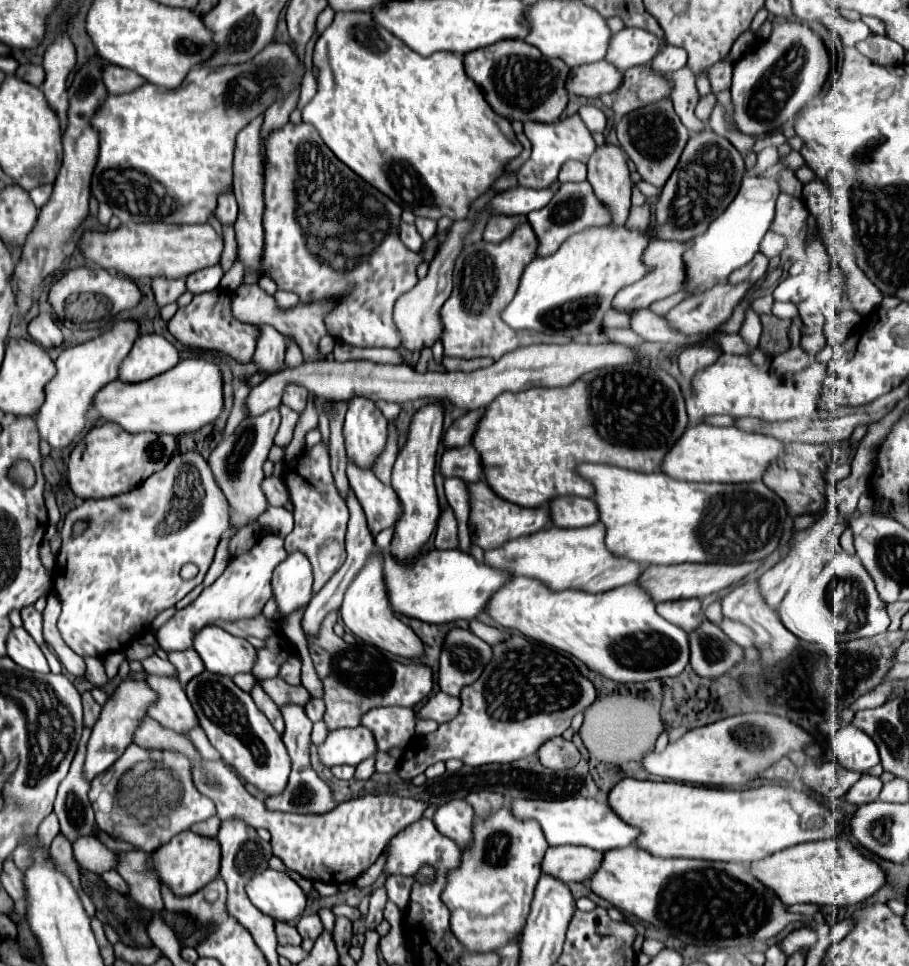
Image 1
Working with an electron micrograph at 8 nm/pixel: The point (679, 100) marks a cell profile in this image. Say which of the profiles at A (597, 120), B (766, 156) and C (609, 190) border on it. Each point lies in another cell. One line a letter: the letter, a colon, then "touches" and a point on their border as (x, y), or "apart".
A: apart
B: apart
C: apart

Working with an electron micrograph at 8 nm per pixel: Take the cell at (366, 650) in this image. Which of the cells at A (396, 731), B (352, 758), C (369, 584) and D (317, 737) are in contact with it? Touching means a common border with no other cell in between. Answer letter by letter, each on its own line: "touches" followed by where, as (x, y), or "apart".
A: touches (385, 706)
B: touches (344, 727)
C: touches (370, 644)
D: touches (326, 724)

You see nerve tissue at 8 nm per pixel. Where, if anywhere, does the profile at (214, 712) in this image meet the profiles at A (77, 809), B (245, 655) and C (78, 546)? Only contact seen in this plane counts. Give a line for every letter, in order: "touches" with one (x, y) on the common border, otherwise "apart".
A: apart
B: touches (218, 673)
C: apart

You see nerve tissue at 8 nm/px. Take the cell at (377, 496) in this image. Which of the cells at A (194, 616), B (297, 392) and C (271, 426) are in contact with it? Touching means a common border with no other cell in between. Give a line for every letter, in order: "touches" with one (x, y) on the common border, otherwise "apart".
A: apart
B: apart
C: apart

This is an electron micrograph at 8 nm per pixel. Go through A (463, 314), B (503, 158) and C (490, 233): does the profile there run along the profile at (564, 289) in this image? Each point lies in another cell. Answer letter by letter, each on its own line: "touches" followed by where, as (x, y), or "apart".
A: touches (527, 328)
B: apart
C: apart

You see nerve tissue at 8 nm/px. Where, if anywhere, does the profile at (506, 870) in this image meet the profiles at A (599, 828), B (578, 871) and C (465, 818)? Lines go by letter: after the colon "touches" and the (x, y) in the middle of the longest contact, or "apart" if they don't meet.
A: touches (529, 819)
B: touches (541, 860)
C: touches (472, 835)

